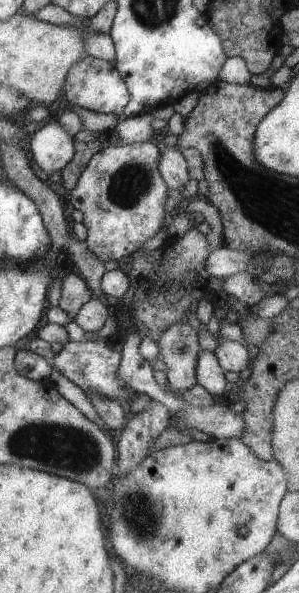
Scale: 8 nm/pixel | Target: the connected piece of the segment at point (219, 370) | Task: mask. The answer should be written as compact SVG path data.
M200 351L196 366L196 381L215 397L225 395L226 379L230 377L219 364L216 354Z

